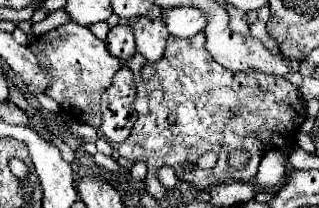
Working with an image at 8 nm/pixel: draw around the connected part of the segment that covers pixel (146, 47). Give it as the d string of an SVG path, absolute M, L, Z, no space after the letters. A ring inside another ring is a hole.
M140 16L136 22L132 22L134 36L136 36L136 48L138 52L148 60L156 62L162 58L166 40L168 40L168 30L162 18L150 18L150 16Z

